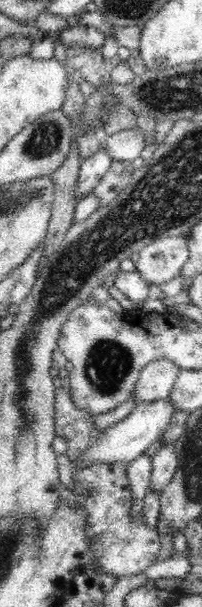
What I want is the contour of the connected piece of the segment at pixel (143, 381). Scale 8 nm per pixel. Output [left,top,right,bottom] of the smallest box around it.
[133,359,181,402]

